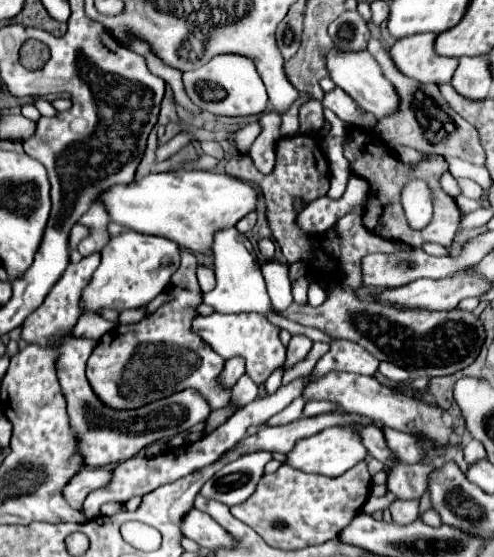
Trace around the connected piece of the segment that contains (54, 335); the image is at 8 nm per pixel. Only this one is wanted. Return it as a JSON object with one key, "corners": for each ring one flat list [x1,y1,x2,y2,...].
{"corners":[[99,253,83,257,77,265,69,265,55,287,49,291,47,299,37,307,21,325,21,339,57,353,55,369,57,379,61,383,65,401,67,401,67,415,71,423,71,431,77,441,77,453,83,457,85,467,105,467,125,461,137,455,143,447,159,441,169,439,177,433,183,433,205,421,211,413,205,399,195,391,179,391,171,397,147,403,139,409,113,409,107,407,91,389,85,377,85,363,95,347,93,339,75,337,71,331,81,317,81,293,89,285,95,267,99,265]]}

